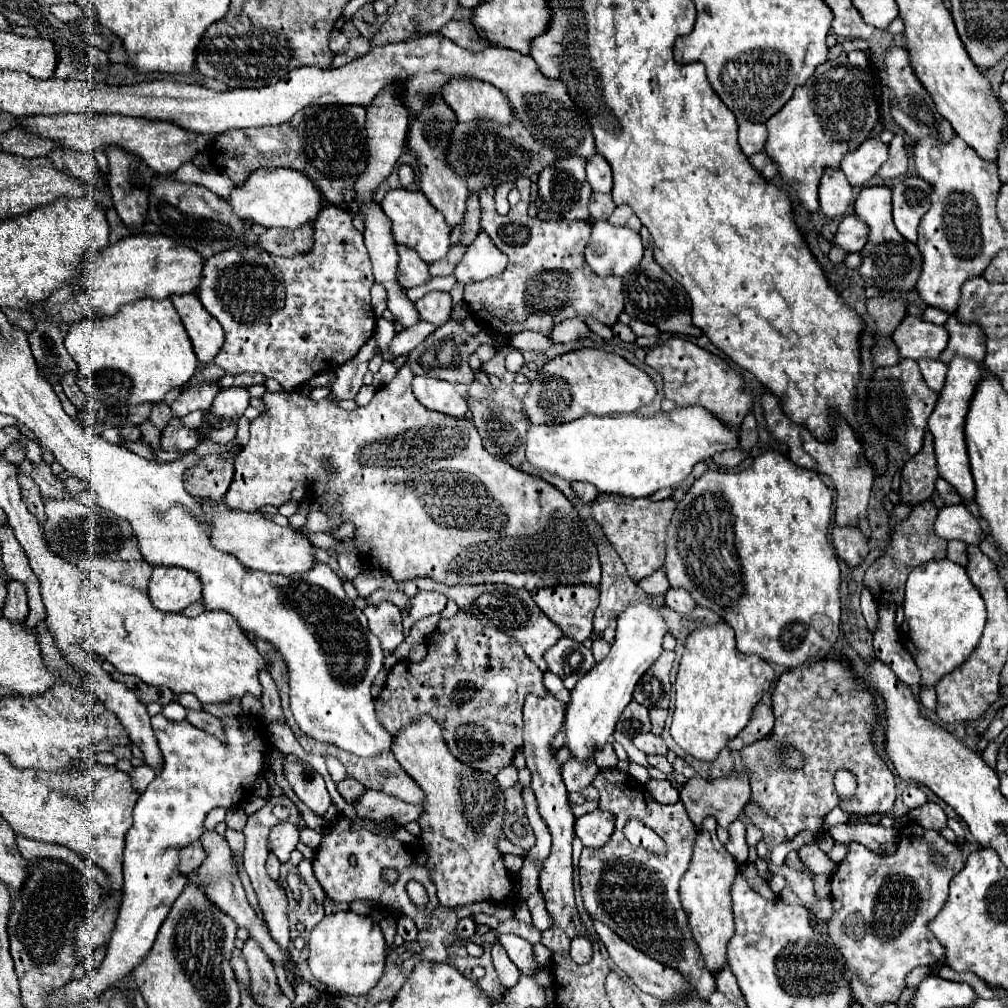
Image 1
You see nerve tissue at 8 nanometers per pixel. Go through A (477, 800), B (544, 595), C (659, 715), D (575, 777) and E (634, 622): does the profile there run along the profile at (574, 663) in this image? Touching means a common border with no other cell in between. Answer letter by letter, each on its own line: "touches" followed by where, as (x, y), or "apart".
A: apart
B: touches (572, 638)
C: apart
D: apart
E: touches (583, 676)

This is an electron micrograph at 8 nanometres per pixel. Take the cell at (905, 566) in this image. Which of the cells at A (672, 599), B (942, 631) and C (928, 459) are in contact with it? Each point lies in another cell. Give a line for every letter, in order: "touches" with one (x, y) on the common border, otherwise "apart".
A: apart
B: touches (916, 568)
C: touches (921, 502)

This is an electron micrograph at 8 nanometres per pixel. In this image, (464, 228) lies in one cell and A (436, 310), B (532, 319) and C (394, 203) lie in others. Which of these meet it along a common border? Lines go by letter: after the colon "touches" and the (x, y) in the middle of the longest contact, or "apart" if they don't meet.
A: apart
B: touches (480, 210)
C: touches (450, 236)

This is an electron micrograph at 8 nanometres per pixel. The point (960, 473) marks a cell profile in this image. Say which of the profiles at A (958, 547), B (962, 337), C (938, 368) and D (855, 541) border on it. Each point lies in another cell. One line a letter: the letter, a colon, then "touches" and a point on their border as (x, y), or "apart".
A: apart
B: touches (965, 357)
C: touches (945, 378)
D: apart

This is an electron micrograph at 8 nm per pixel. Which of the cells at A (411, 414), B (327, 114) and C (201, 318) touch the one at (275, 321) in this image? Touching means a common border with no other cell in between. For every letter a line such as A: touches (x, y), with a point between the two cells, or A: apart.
A: touches (291, 391)
B: touches (336, 204)
C: touches (217, 322)

